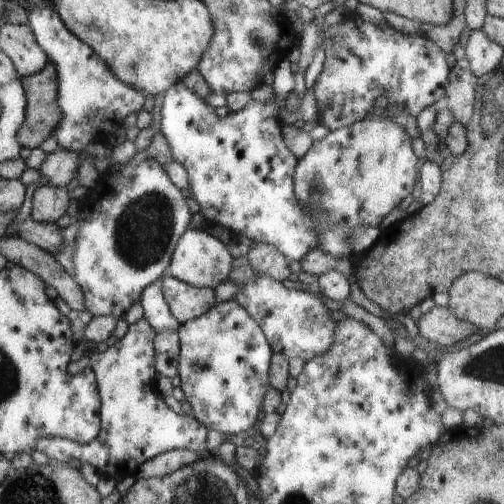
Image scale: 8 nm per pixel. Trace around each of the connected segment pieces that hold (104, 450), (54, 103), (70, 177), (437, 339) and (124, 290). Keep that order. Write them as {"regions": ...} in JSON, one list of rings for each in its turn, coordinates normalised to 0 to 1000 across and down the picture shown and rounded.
{"regions":[[[[286,629],[258,645],[254,659],[234,677],[234,683],[214,688],[210,698],[173,698],[155,718],[139,718],[137,742],[155,742],[167,730],[179,730],[190,750],[194,786],[198,786],[200,859],[179,879],[145,877],[131,869],[91,865],[75,869],[75,895],[87,899],[107,919],[135,919],[139,911],[157,913],[163,923],[179,921],[200,944],[234,954],[248,946],[270,946],[276,927],[292,915],[313,907],[313,901],[333,893],[367,891],[393,897],[399,905],[411,901],[409,869],[413,849],[401,845],[387,829],[367,819],[345,819],[325,798],[321,782],[310,770],[310,734],[306,734],[306,671],[310,659]]],[[[97,123],[81,145],[52,153],[52,187],[60,187],[60,226],[52,226],[52,250],[44,250],[44,266],[36,266],[34,272],[44,274],[44,292],[75,294],[121,248],[127,230],[115,210],[117,185],[113,133],[103,123]]],[[[115,294],[103,306],[95,306],[75,333],[75,343],[91,363],[107,371],[135,371],[147,365],[153,335],[155,306]]],[[[863,607],[855,619],[839,623],[827,639],[829,659],[837,671],[877,692],[929,671],[940,659],[940,643],[915,637],[889,609]]],[[[288,315],[270,325],[254,321],[234,339],[218,341],[210,337],[194,349],[194,361],[175,377],[175,385],[165,393],[161,419],[151,437],[159,440],[159,456],[151,468],[151,496],[147,496],[147,560],[159,567],[163,583],[167,583],[167,607],[183,627],[218,627],[230,635],[244,633],[262,611],[262,603],[280,599],[280,585],[306,560],[315,558],[331,544],[335,528],[341,524],[341,496],[349,490],[349,480],[359,478],[359,472],[371,462],[373,440],[377,440],[377,417],[369,409],[369,397],[357,385],[357,373],[335,355],[333,341],[313,321],[302,315]]]]}

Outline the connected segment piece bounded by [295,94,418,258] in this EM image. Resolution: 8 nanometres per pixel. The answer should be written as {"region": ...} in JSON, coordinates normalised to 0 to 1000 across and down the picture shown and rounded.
{"region":[[[758,187],[728,232],[623,278],[609,310],[591,321],[585,369],[591,401],[627,385],[639,413],[655,421],[655,440],[639,452],[631,490],[663,512],[696,512],[702,502],[692,460],[714,448],[750,450],[750,437],[770,429],[825,369],[829,317],[817,302],[812,262],[764,234],[760,220],[772,206],[774,194]]]}

